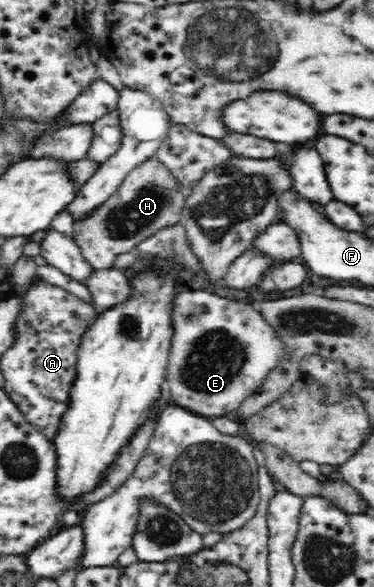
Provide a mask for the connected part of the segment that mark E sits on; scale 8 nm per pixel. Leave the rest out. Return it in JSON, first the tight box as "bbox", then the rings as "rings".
{"bbox":[165,284,288,417],"rings":[[[203,284],[194,290],[180,290],[175,296],[171,327],[173,335],[165,378],[170,390],[170,402],[205,417],[223,417],[227,412],[237,410],[262,384],[267,374],[288,356],[282,339],[253,304],[249,306],[230,299],[216,289],[203,289]]]}

